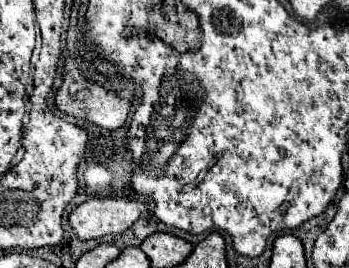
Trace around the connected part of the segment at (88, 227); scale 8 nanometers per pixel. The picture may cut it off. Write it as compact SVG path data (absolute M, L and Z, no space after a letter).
M90 199L72 211L70 225L82 241L88 241L126 231L142 211L146 211L146 203L136 199Z

